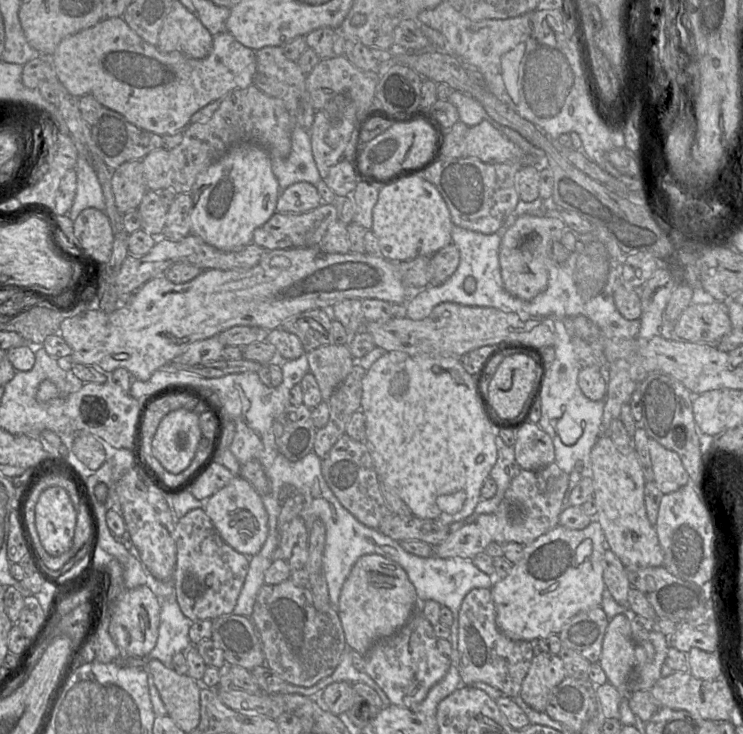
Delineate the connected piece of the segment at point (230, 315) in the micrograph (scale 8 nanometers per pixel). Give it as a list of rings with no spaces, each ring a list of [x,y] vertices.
[[[318,246],[267,250],[263,253],[258,264],[251,268],[230,270],[206,269],[203,270],[197,277],[195,277],[191,281],[180,284],[175,284],[169,281],[164,275],[161,275],[149,280],[131,296],[125,298],[121,305],[112,313],[105,313],[100,309],[91,309],[84,313],[80,313],[76,316],[63,320],[60,324],[59,335],[70,346],[70,348],[72,349],[72,354],[69,357],[61,358],[68,358],[68,364],[65,365],[68,366],[70,369],[71,366],[74,364],[97,366],[106,372],[113,372],[117,368],[125,368],[130,372],[133,379],[140,381],[148,381],[156,370],[173,361],[175,357],[181,355],[191,344],[213,336],[218,336],[218,334],[231,327],[239,325],[258,326],[269,331],[281,327],[281,325],[287,319],[298,313],[312,309],[330,310],[330,308],[333,307],[336,303],[344,299],[352,298],[357,298],[361,300],[366,298],[374,298],[384,300],[392,304],[406,304],[407,300],[409,299],[409,291],[402,284],[401,280],[398,277],[398,273],[396,272],[396,263],[389,261],[382,256],[370,255],[366,252],[345,254],[324,253],[318,248]]]

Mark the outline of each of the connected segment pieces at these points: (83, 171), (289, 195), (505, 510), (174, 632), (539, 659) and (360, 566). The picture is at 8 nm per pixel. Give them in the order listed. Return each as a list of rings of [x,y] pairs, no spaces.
[[[78,155],[75,171],[77,175],[76,195],[67,216],[74,222],[86,208],[105,212],[102,188],[94,169],[82,156]]]
[[[297,182],[281,192],[276,204],[276,212],[306,213],[321,204],[322,199],[315,185],[309,182]]]
[[[555,462],[537,470],[521,469],[512,479],[497,509],[490,514],[481,514],[473,522],[455,532],[450,532],[442,543],[432,546],[434,556],[473,559],[477,554],[484,552],[492,542],[516,542],[524,546],[532,543],[559,525],[563,498],[568,485],[568,475]]]
[[[145,568],[146,586],[154,593],[160,604],[160,624],[155,647],[148,654],[147,660],[157,659],[171,667],[172,658],[177,653],[184,653],[191,646],[189,628],[192,623],[181,611],[172,580],[158,580]]]
[[[540,652],[532,659],[519,695],[532,709],[545,712],[551,691],[566,677],[567,672],[558,655]]]
[[[378,554],[361,556],[339,598],[338,616],[347,646],[363,655],[370,644],[391,637],[404,627],[420,606],[414,585],[398,563]]]

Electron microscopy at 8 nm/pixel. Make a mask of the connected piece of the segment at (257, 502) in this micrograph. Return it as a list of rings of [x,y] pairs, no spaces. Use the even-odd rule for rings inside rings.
[[[235,476],[205,502],[205,513],[220,537],[234,550],[247,557],[256,555],[268,536],[268,514],[262,497],[243,477]]]

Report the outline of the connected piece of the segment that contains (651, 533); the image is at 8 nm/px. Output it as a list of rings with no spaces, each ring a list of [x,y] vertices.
[[[602,434],[591,450],[592,480],[594,498],[597,504],[597,513],[591,517],[598,521],[607,540],[607,549],[610,549],[623,563],[624,566],[659,567],[664,564],[663,551],[659,543],[654,526],[651,525],[646,513],[644,500],[644,487],[646,481],[634,451],[622,454],[612,442],[608,434]]]

